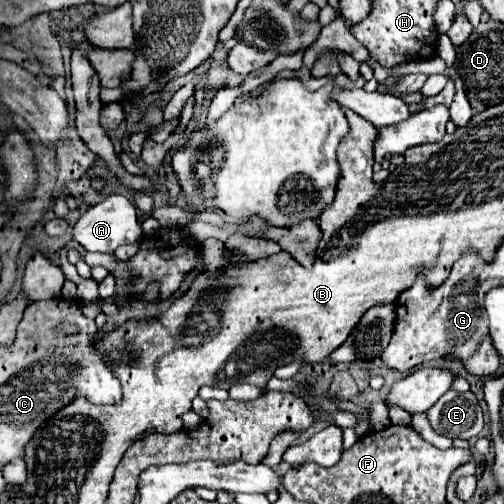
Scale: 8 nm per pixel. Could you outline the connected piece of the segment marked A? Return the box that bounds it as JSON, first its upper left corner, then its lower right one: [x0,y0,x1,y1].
[72,194,142,254]

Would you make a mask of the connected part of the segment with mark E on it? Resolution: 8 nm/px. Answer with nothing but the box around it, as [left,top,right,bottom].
[424,390,484,440]

